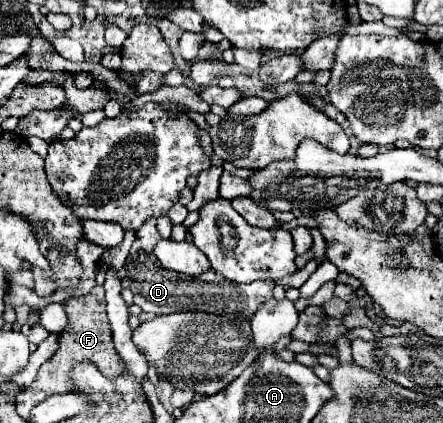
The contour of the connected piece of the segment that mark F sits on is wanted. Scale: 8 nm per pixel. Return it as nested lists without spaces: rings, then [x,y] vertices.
[[[95,285],[85,297],[67,299],[63,303],[63,307],[65,307],[65,313],[67,313],[67,327],[59,335],[59,347],[57,347],[55,355],[39,367],[35,381],[17,395],[17,405],[37,405],[37,403],[45,401],[45,397],[51,397],[51,395],[57,395],[57,393],[69,393],[71,391],[69,371],[81,361],[93,361],[99,367],[99,371],[103,375],[107,375],[107,379],[119,377],[125,369],[125,363],[121,361],[121,357],[115,351],[106,314],[103,285]]]

